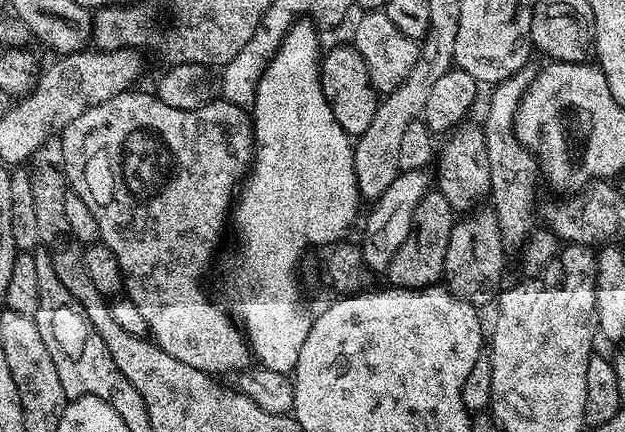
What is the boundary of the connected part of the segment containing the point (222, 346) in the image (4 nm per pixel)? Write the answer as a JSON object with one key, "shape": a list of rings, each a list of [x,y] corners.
{"shape":[[[130,90],[119,94],[115,98],[111,98],[107,102],[99,102],[99,106],[91,106],[91,110],[87,110],[83,114],[79,114],[79,118],[75,118],[64,130],[60,133],[59,139],[61,149],[63,150],[63,158],[65,159],[65,178],[74,195],[83,198],[83,202],[87,202],[87,210],[91,210],[91,214],[95,214],[95,222],[99,222],[99,234],[101,235],[100,243],[106,244],[113,253],[115,258],[119,258],[119,266],[121,267],[121,275],[123,277],[123,292],[128,300],[135,302],[135,306],[139,306],[139,310],[143,313],[143,318],[147,321],[149,327],[149,336],[154,344],[158,344],[163,350],[167,350],[167,354],[171,354],[171,358],[179,358],[179,362],[187,362],[187,366],[195,366],[195,370],[203,370],[210,374],[221,374],[217,372],[232,372],[237,374],[242,370],[250,367],[251,364],[251,349],[248,340],[245,339],[244,331],[235,323],[232,315],[224,307],[221,308],[217,304],[212,304],[209,301],[209,296],[205,293],[205,288],[201,285],[201,279],[205,276],[205,271],[209,268],[209,263],[213,260],[213,251],[217,248],[217,243],[221,240],[221,235],[225,232],[225,224],[230,223],[231,209],[235,203],[235,197],[239,192],[239,185],[246,179],[247,173],[250,171],[253,162],[253,122],[250,113],[244,107],[233,105],[231,102],[222,98],[214,98],[206,102],[203,106],[199,106],[195,110],[175,110],[175,106],[167,106],[167,102],[163,102],[152,91],[137,92],[138,90]]]}

